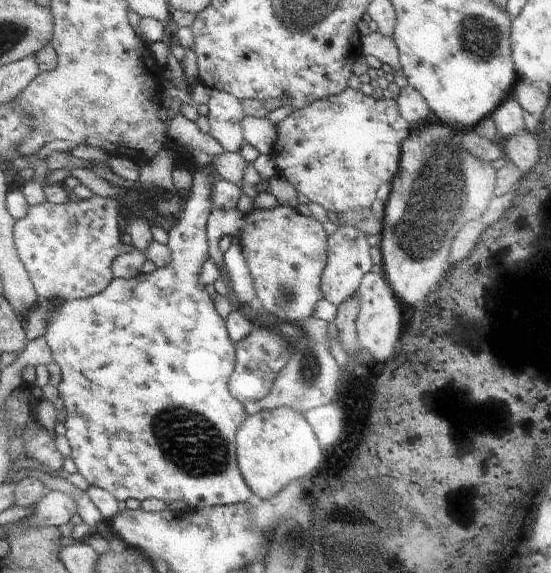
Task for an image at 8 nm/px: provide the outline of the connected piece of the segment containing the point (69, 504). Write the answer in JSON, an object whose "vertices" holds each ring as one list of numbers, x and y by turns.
{"vertices":[[49,490,37,503,34,513,27,518,32,525,58,527,70,523,76,513,78,514,76,499,68,497,68,493]]}

